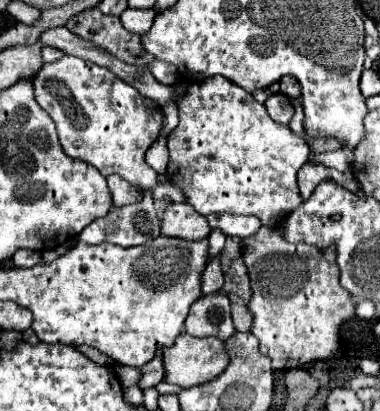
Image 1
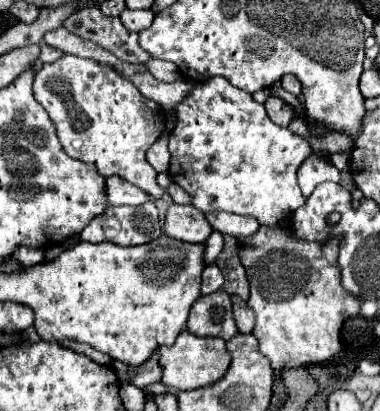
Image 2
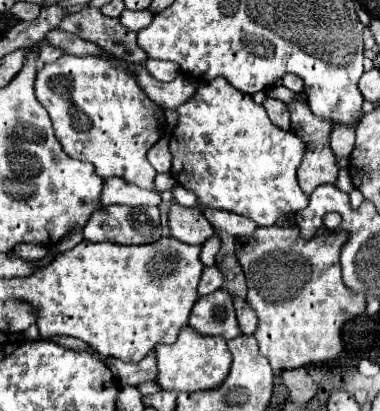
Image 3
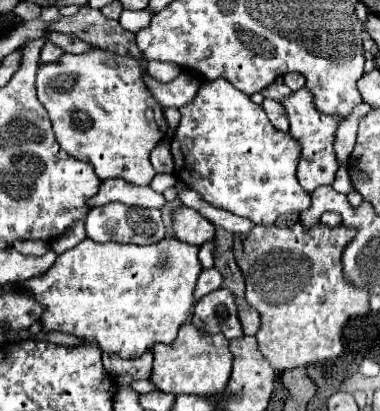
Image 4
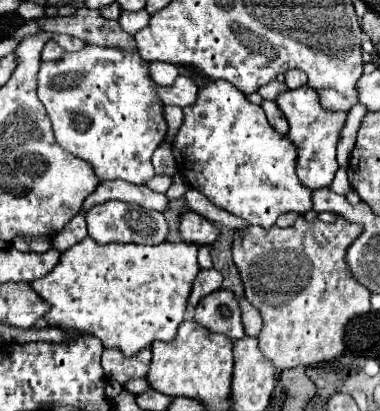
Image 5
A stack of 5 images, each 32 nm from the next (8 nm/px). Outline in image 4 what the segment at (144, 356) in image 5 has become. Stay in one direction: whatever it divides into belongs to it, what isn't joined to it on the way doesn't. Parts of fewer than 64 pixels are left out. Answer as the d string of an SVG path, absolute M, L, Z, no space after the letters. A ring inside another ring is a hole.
M152 352L138 360L122 360L116 354L102 354L102 362L118 386L130 386L136 380L150 380L152 374Z

